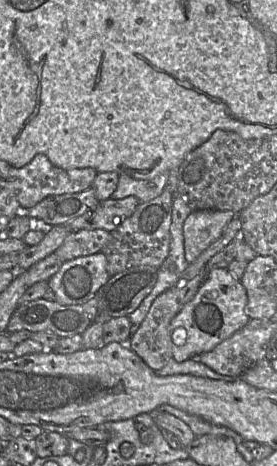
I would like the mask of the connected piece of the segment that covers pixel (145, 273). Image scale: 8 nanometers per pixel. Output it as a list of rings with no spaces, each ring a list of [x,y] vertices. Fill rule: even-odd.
[[[140,265],[110,276],[106,284],[94,296],[98,300],[98,313],[95,321],[105,323],[111,318],[129,316],[133,313],[153,290],[157,282],[158,269],[149,265]]]

